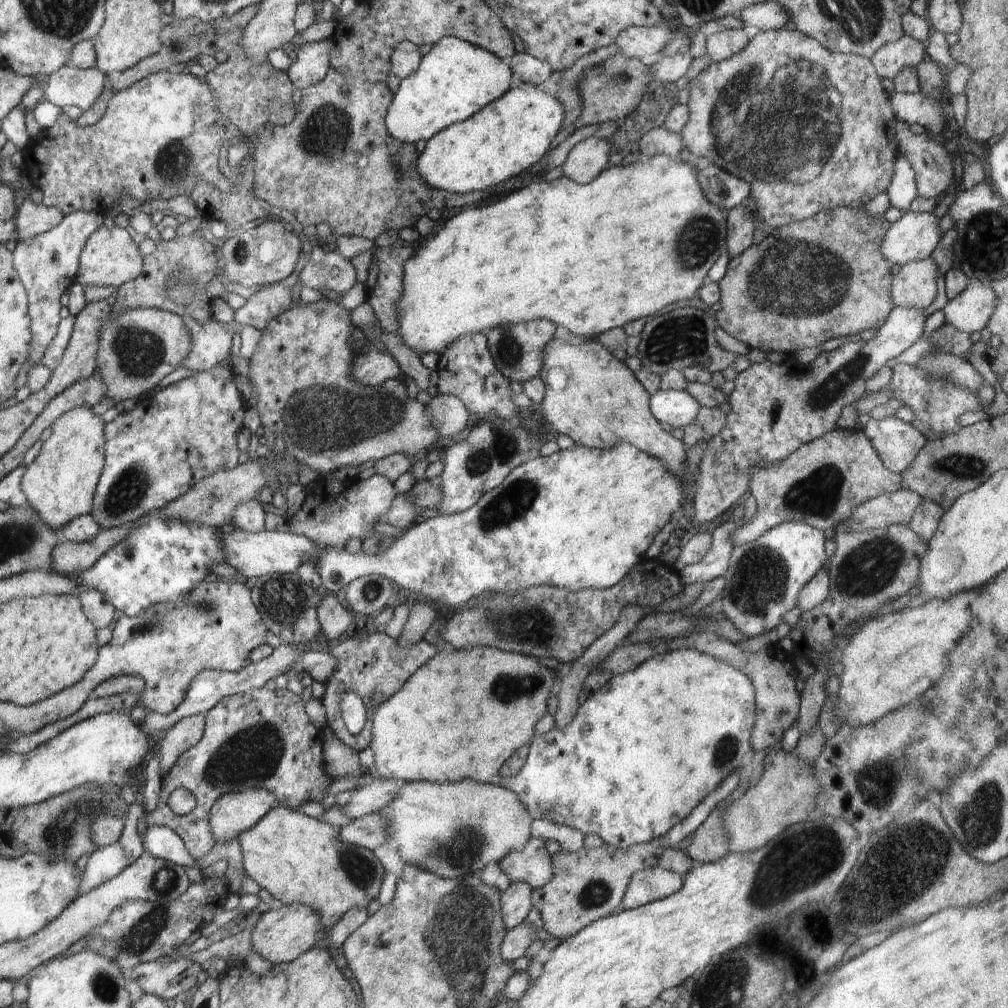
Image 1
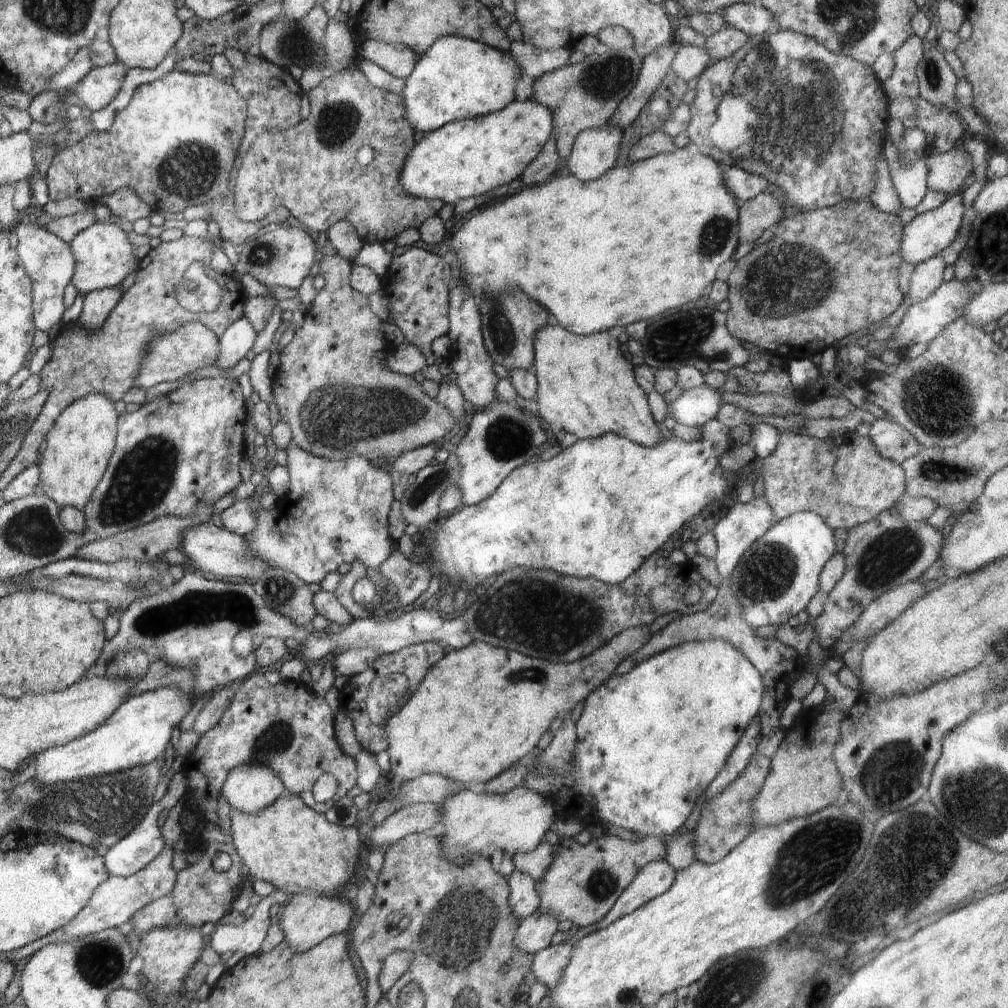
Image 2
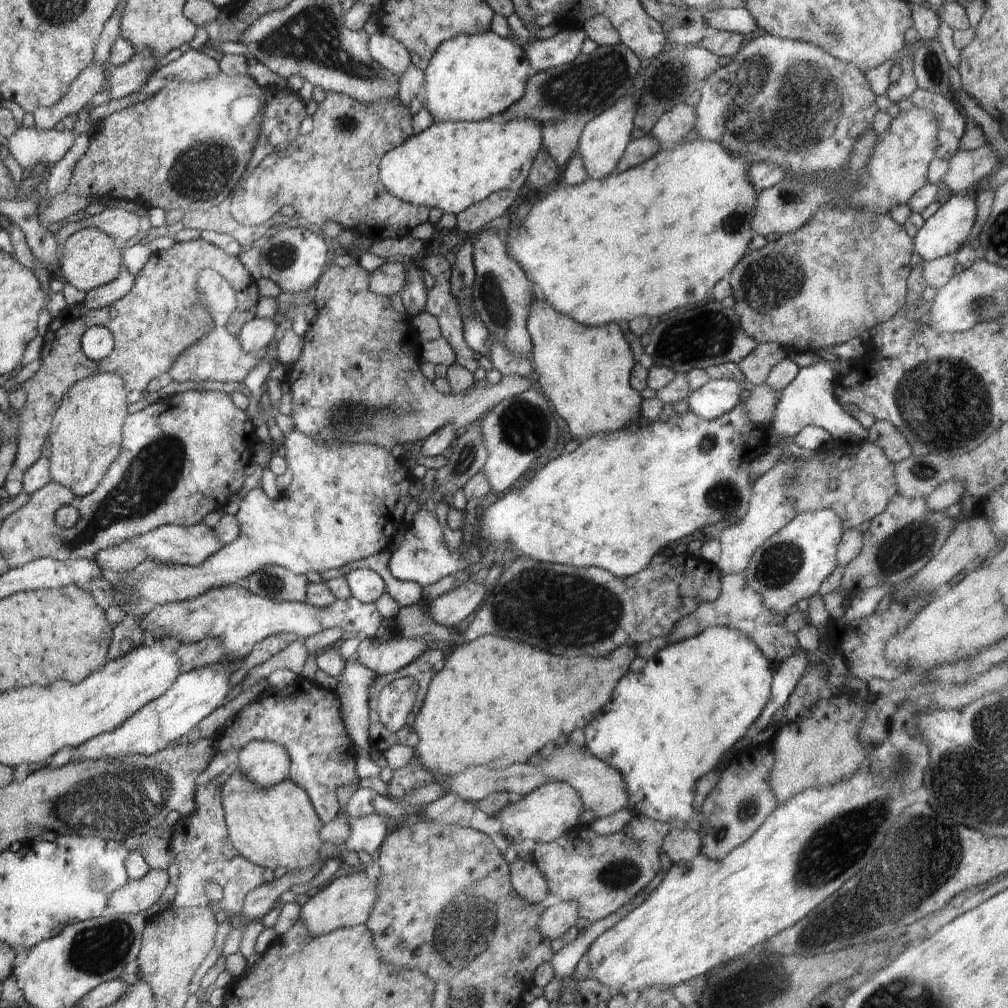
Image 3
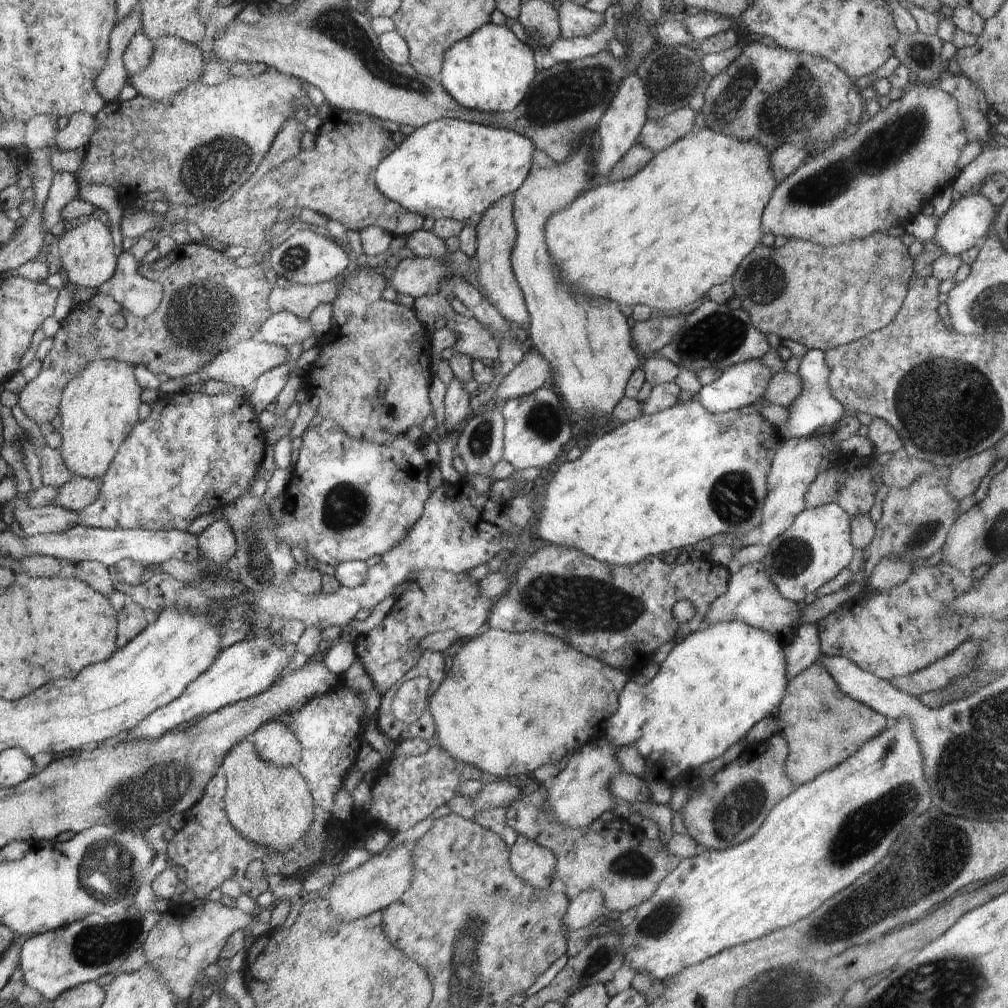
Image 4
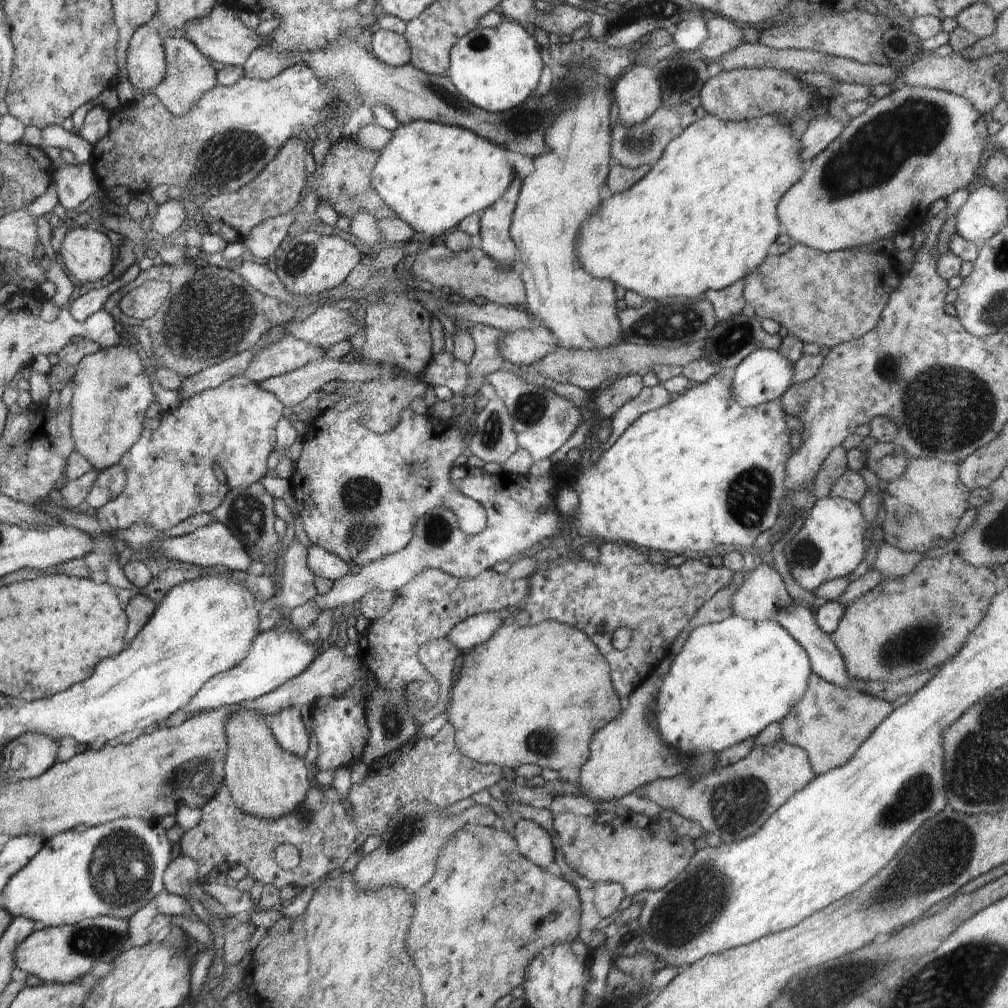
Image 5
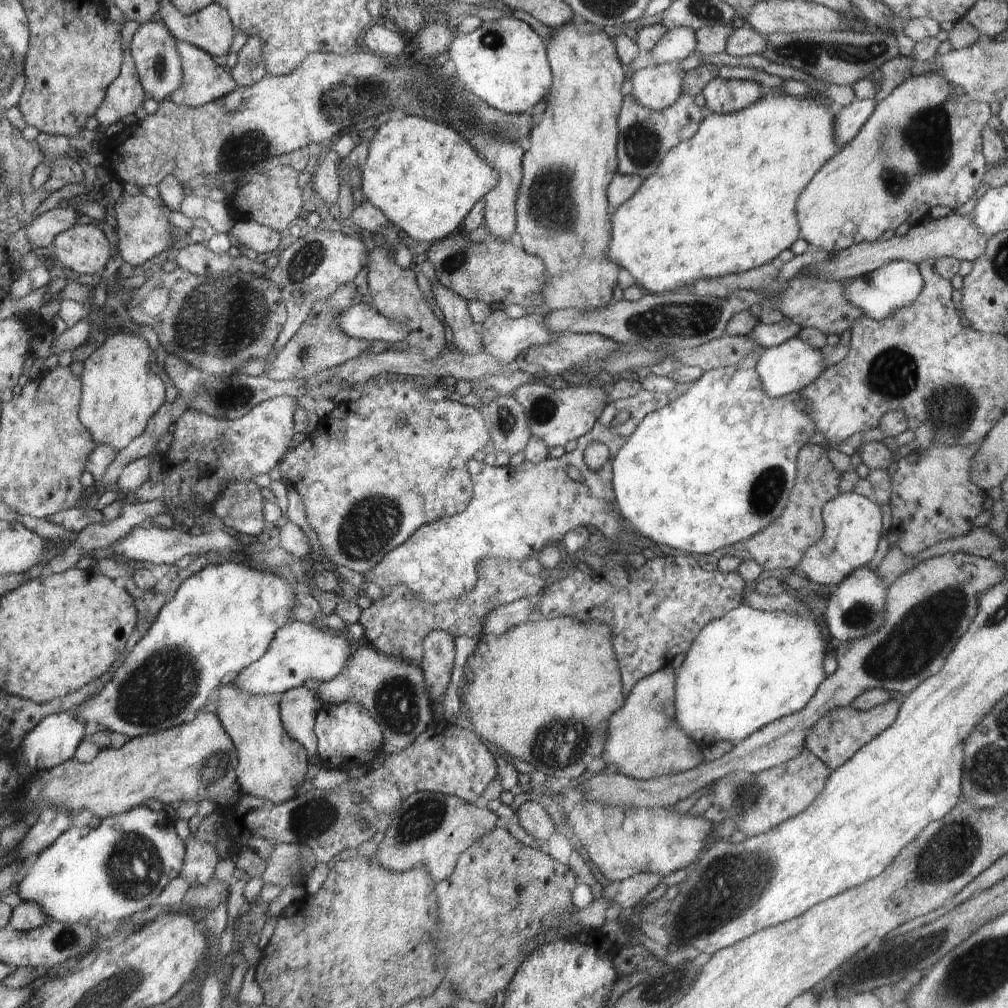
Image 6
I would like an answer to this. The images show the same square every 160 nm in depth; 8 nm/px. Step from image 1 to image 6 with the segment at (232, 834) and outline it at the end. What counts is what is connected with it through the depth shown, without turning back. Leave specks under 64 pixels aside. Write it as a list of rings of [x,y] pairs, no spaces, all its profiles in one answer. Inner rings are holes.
[[[305,684],[280,696],[281,719],[288,734],[308,749],[314,758],[318,752],[315,720],[320,708],[317,694]]]

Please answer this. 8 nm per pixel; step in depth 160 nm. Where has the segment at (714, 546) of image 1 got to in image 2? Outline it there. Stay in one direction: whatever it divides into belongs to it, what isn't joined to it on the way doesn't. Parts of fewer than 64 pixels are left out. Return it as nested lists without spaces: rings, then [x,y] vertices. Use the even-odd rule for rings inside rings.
[[[764,496],[753,498],[748,503],[735,502],[729,512],[712,529],[717,542],[716,568],[723,580],[728,580],[740,557],[774,524],[772,507]]]

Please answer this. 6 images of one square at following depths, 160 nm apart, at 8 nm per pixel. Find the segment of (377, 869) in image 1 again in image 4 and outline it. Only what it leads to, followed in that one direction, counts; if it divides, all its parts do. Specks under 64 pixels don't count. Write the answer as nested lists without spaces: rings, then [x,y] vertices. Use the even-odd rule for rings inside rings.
[[[247,738],[231,748],[230,754],[222,762],[222,770],[227,780],[224,797],[225,809],[232,826],[241,832],[245,839],[253,840],[271,851],[284,852],[304,838],[314,818],[315,802],[312,802],[313,794],[310,794],[311,790],[308,790],[309,784],[306,784],[304,776],[296,770],[296,767],[297,765],[279,767],[264,761],[255,744]]]

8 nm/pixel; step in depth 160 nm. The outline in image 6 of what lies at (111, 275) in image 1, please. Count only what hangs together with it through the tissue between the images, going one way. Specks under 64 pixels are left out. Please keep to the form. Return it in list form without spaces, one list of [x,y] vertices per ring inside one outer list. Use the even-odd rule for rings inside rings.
[[[94,223],[70,227],[53,240],[50,249],[52,261],[78,274],[98,272],[108,262],[110,252],[104,231]]]

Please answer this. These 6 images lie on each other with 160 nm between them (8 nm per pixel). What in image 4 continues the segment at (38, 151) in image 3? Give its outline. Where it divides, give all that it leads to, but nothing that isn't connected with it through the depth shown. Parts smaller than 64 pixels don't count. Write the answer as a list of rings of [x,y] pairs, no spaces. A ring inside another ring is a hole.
[[[79,112],[69,116],[67,126],[63,130],[58,129],[56,147],[60,147],[62,150],[86,148],[98,127],[96,120],[97,115],[91,115],[89,112]]]

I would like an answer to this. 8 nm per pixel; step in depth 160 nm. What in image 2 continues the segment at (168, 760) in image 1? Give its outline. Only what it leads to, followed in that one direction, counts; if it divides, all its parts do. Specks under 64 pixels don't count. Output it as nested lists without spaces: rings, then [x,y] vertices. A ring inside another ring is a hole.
[[[242,681],[215,690],[210,701],[206,703],[202,712],[197,716],[192,730],[203,736],[207,730],[216,726],[223,717],[232,695],[239,689],[240,684],[242,684]]]

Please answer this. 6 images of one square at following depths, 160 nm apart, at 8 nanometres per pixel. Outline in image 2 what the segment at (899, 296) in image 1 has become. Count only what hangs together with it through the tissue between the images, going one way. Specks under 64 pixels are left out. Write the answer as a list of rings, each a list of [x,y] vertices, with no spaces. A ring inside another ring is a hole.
[[[941,254],[915,265],[906,297],[910,297],[913,302],[928,298],[943,283],[942,276],[946,266]]]

